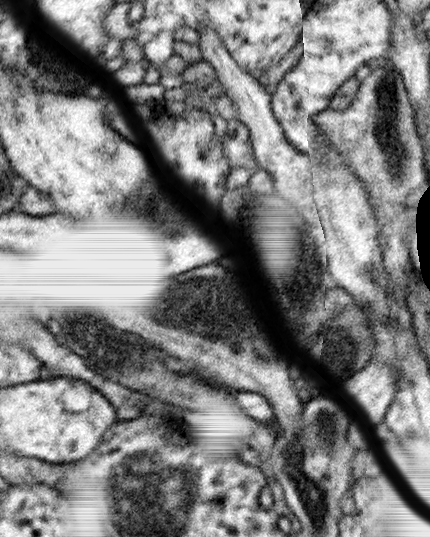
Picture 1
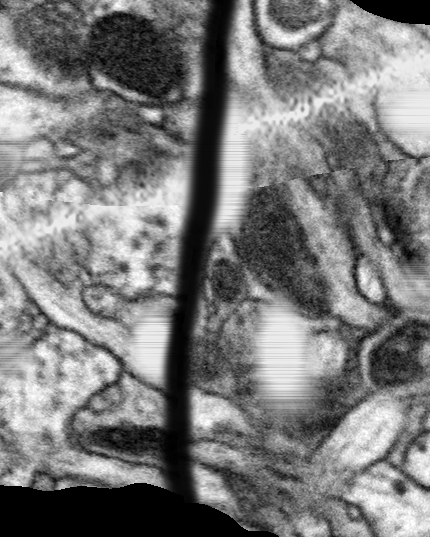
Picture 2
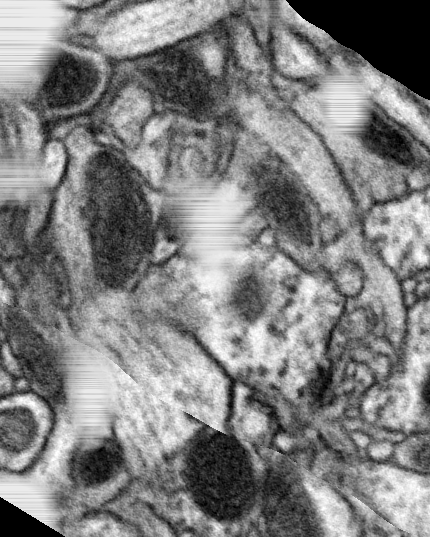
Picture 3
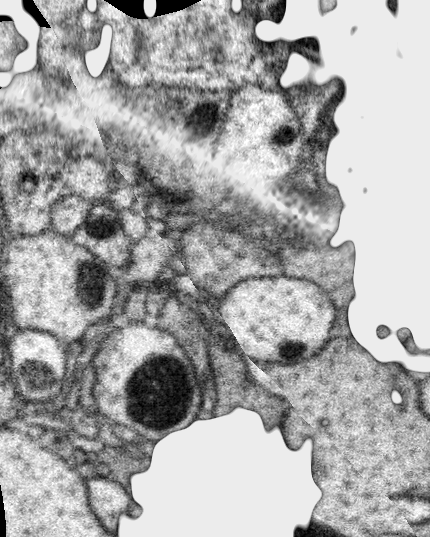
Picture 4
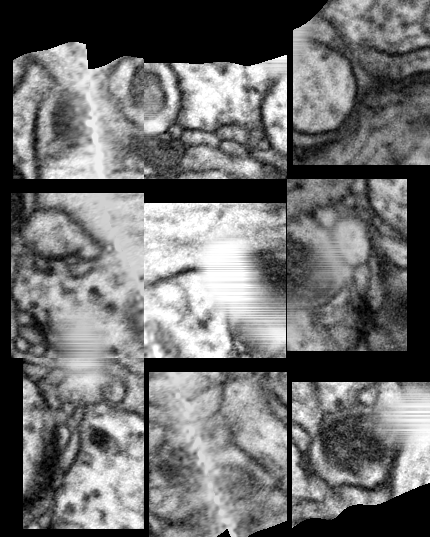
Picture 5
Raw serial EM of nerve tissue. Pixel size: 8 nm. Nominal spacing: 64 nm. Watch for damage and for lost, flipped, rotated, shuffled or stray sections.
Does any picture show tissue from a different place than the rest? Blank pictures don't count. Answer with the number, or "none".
4

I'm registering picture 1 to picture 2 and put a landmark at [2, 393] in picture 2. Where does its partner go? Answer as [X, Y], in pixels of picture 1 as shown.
[347, 0]

